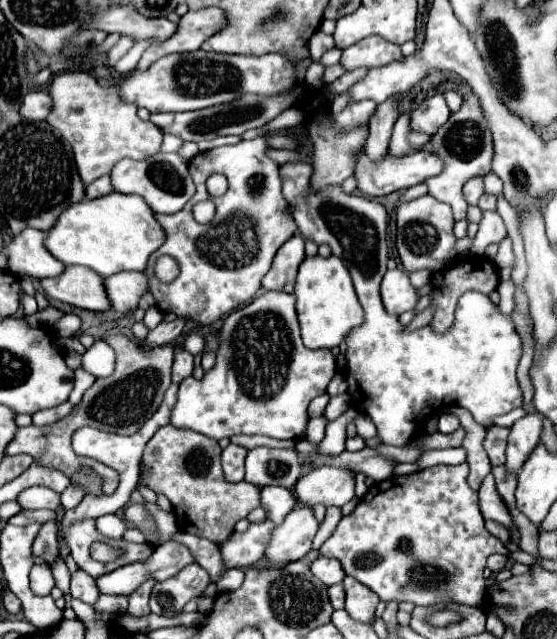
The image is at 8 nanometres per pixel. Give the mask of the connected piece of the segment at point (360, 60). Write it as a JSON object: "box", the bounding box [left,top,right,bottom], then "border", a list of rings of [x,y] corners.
{"box":[340,37,402,71],"border":[[[366,37],[362,41],[358,41],[356,45],[348,47],[342,51],[342,59],[340,63],[352,71],[356,67],[378,67],[378,65],[388,65],[390,61],[402,61],[402,51],[398,45],[384,41],[382,37]]]}

